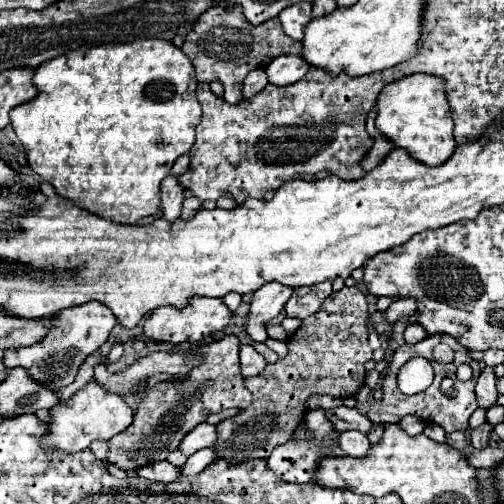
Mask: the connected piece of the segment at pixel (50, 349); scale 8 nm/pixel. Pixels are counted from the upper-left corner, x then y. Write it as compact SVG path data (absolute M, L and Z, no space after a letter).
M90 300L86 304L58 312L54 316L54 324L50 324L48 320L44 320L44 324L50 328L48 334L44 336L44 340L34 346L28 346L28 348L6 350L4 364L6 364L6 368L22 366L40 384L46 384L52 390L60 390L74 382L76 372L78 372L80 364L86 360L86 356L92 354L94 350L98 350L108 340L110 330L116 324L116 316L110 312L110 308L106 304Z

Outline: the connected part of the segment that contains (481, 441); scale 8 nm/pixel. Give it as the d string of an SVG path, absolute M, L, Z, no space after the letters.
M484 422L484 424L478 426L478 428L474 428L472 434L470 434L470 444L472 444L474 448L486 448L492 430L494 430L494 426L488 424L488 422Z

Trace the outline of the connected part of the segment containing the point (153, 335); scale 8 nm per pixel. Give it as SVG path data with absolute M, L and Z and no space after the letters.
M192 296L190 302L184 308L176 308L176 306L162 306L156 308L146 320L144 320L144 334L150 340L156 342L170 342L170 344L182 344L182 342L190 342L196 344L202 338L206 338L208 334L216 332L216 330L224 330L226 324L230 322L232 312L230 308L224 304L222 298L208 298L208 296Z

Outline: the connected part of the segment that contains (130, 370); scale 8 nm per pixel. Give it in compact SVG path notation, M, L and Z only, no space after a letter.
M150 352L138 358L134 364L130 364L126 370L114 372L114 374L108 372L104 364L98 364L94 366L94 380L106 390L118 396L124 396L124 394L136 392L136 388L142 382L146 382L150 376L158 372L188 374L190 368L194 368L194 364L198 364L196 358L186 358L186 356L172 354L172 352Z

